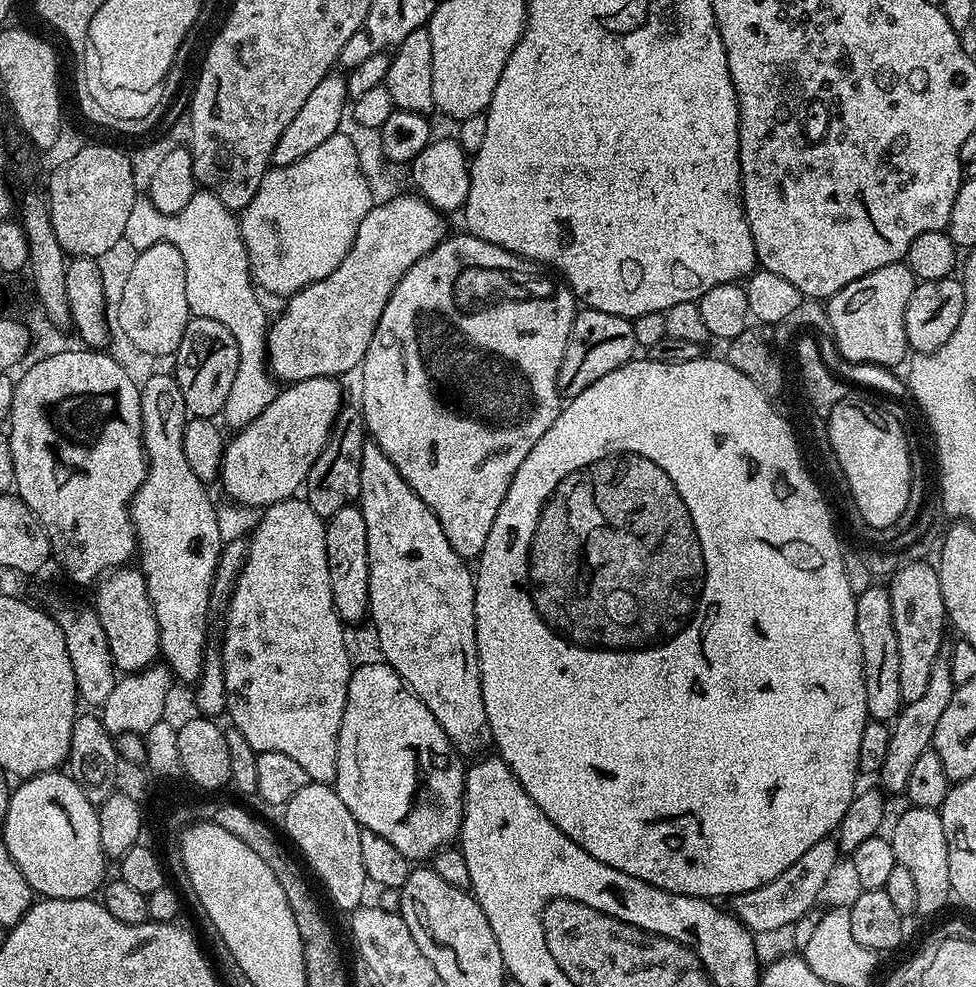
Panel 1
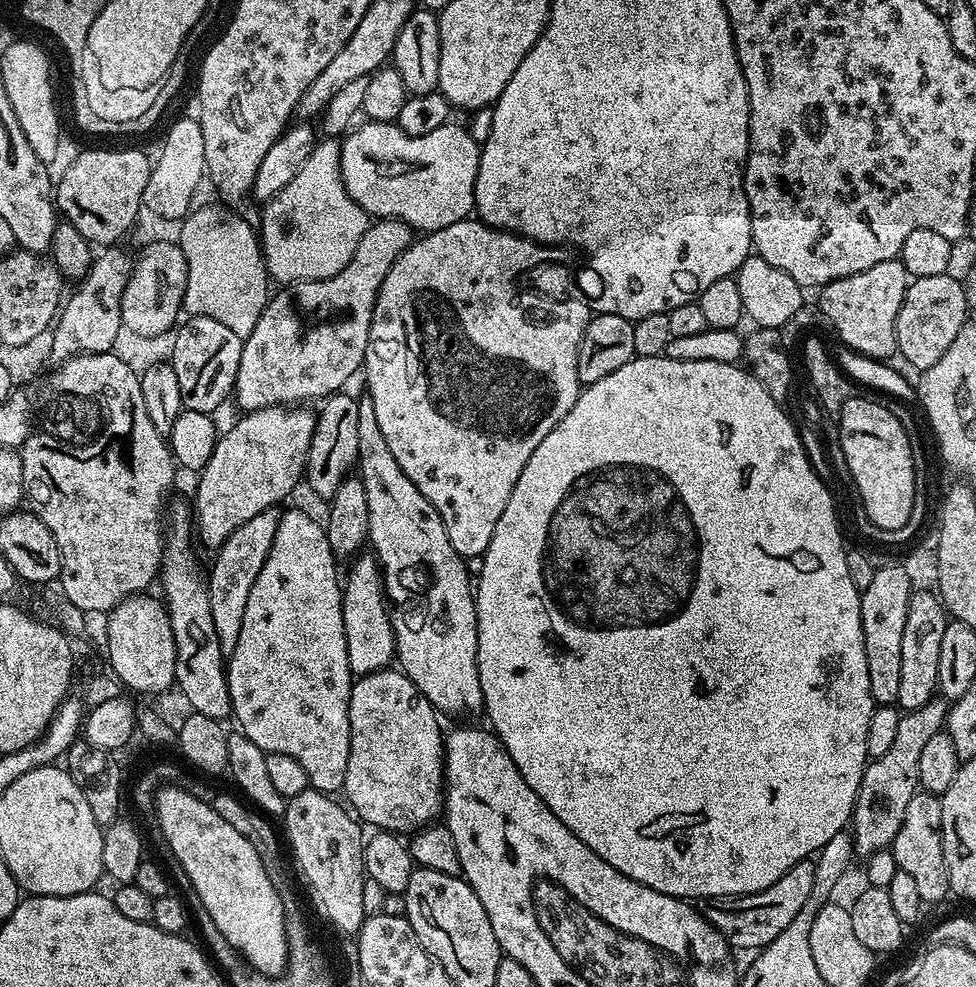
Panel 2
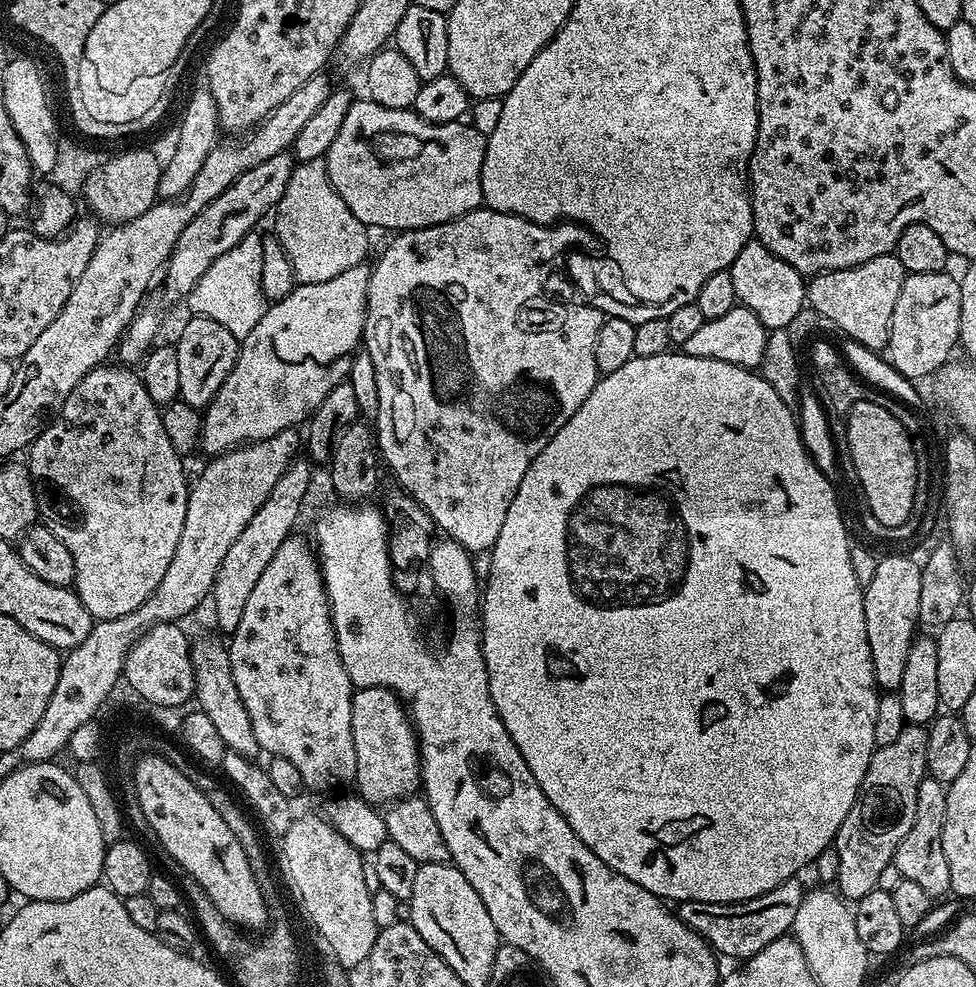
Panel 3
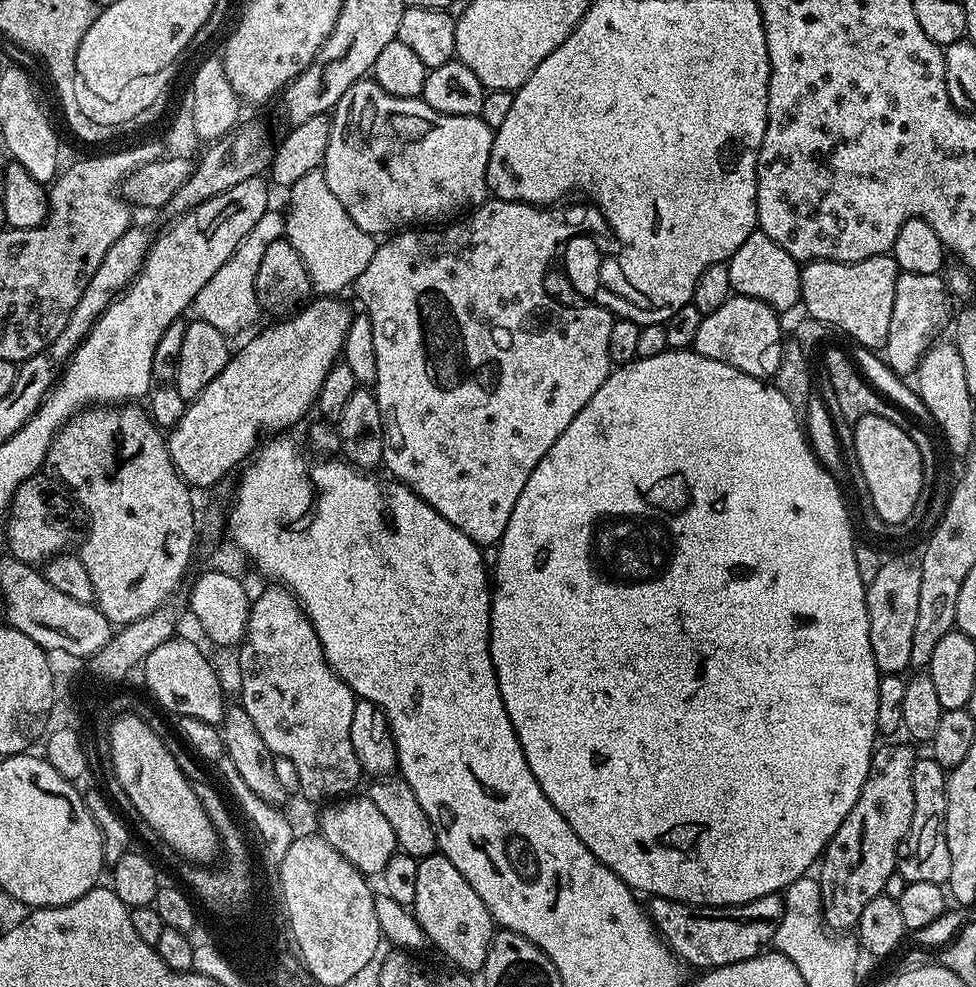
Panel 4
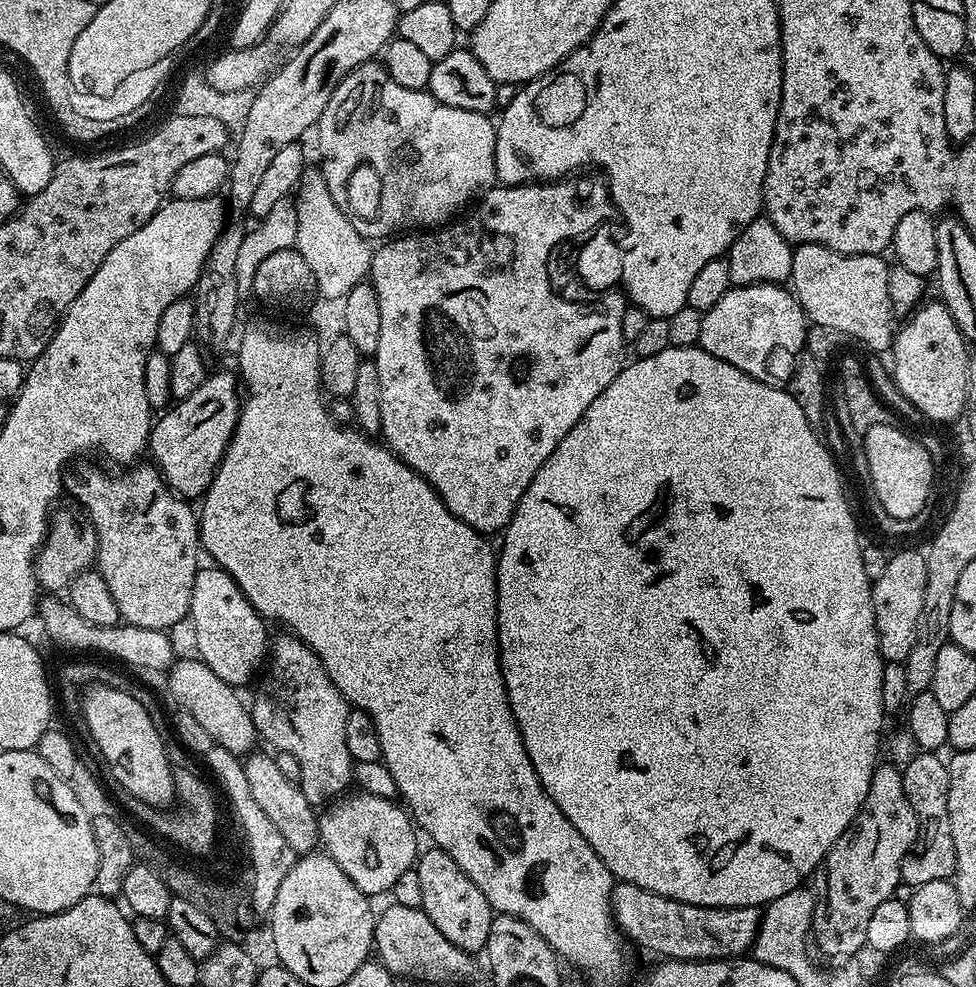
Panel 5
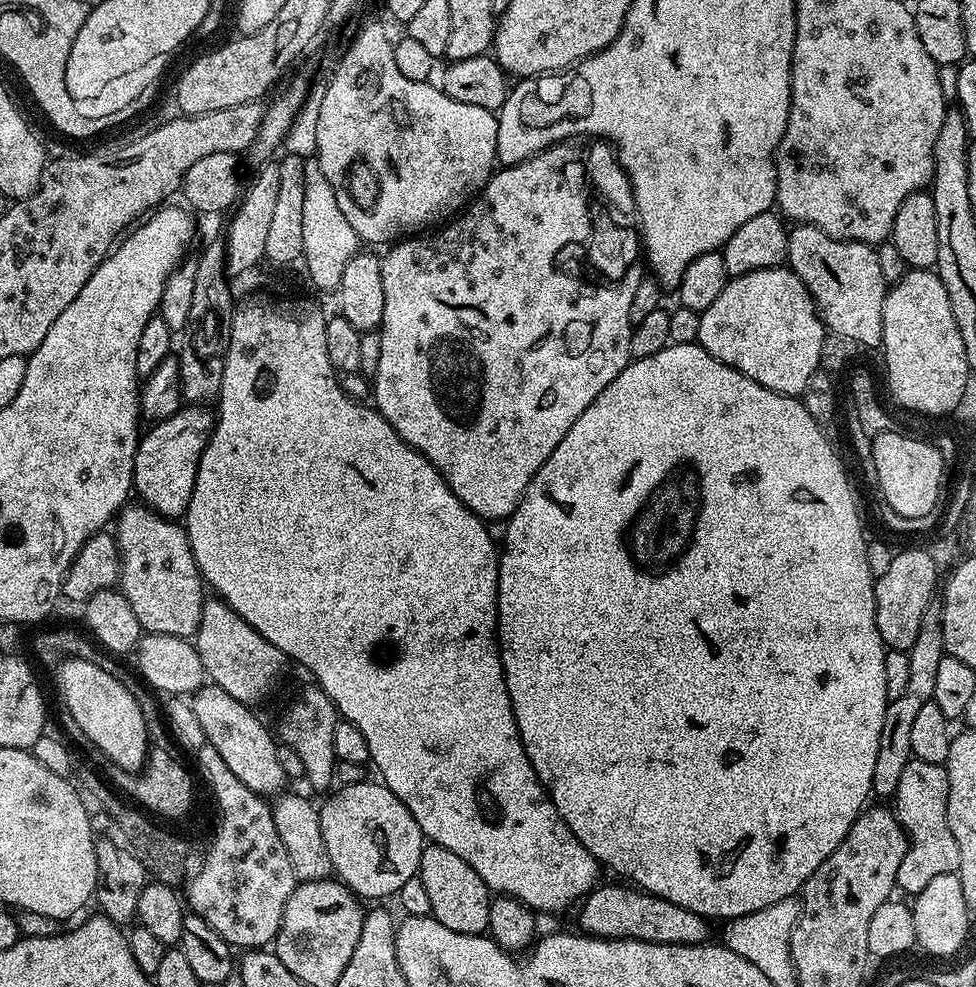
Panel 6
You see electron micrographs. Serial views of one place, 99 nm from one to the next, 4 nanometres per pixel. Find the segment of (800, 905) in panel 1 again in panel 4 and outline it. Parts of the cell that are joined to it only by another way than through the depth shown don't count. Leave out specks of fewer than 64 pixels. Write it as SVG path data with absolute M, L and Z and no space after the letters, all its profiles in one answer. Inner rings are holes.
M779 895L763 896L754 902L735 904L733 908L702 908L698 904L683 904L661 896L647 901L646 911L656 933L679 956L685 965L707 970L724 964L737 964L761 955L772 944L778 922L784 913L784 901Z

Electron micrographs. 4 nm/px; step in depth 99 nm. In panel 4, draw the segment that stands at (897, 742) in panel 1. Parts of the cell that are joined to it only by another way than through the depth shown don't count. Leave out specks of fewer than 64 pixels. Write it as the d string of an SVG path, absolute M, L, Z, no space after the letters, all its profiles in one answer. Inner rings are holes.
M892 744L889 748L880 746L873 751L862 794L858 794L858 802L854 802L850 814L846 814L842 826L838 826L818 864L824 922L829 929L855 929L864 907L873 898L884 895L886 878L896 871L900 843L906 838L914 818L912 775L917 759L917 753L912 753L904 744Z

